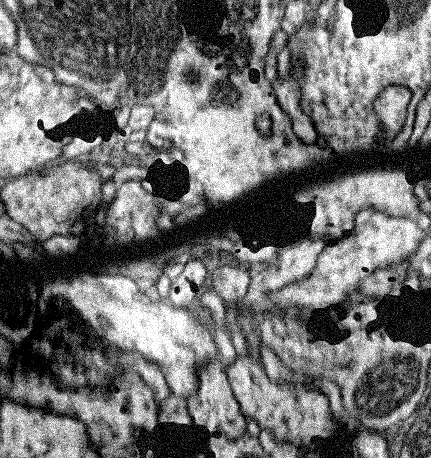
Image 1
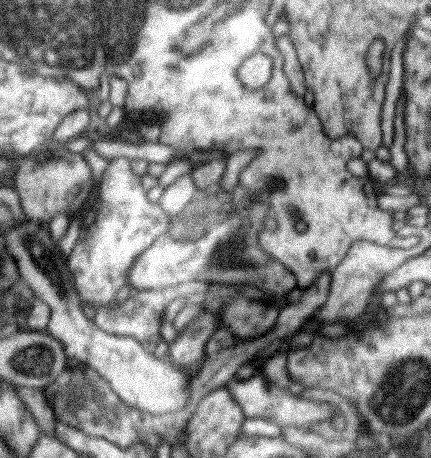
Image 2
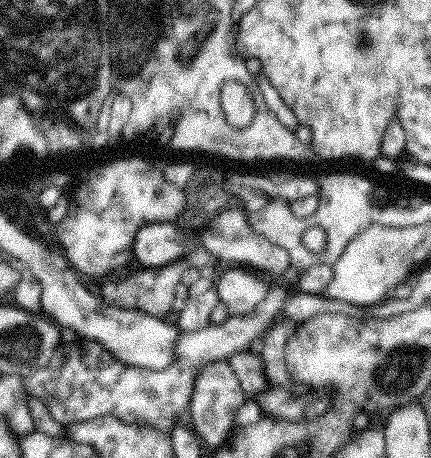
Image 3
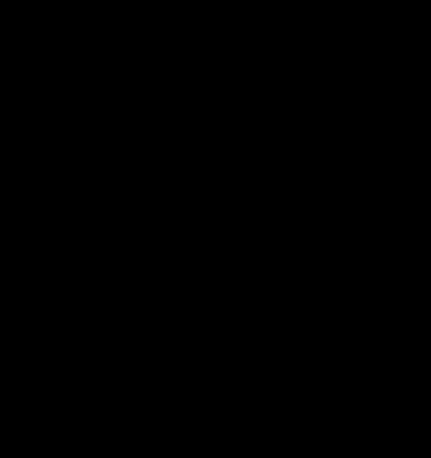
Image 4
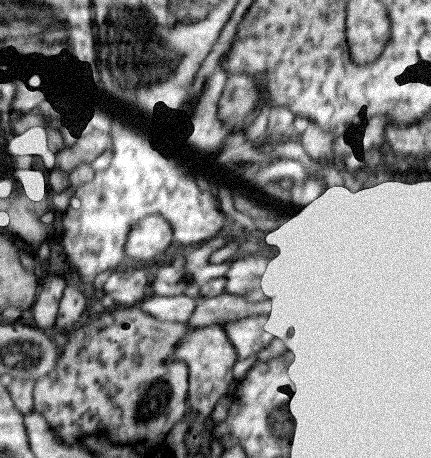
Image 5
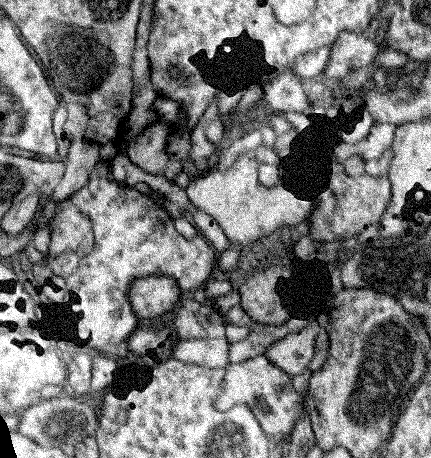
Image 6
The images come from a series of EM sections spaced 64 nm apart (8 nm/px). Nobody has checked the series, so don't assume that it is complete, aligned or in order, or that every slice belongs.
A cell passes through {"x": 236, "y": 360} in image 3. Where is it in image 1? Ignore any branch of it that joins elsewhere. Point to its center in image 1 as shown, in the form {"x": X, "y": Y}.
{"x": 302, "y": 417}

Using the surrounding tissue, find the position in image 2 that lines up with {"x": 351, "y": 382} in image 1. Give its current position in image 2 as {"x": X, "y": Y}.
{"x": 372, "y": 391}

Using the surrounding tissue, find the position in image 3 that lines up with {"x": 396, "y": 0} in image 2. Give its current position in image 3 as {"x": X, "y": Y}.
{"x": 401, "y": 20}

